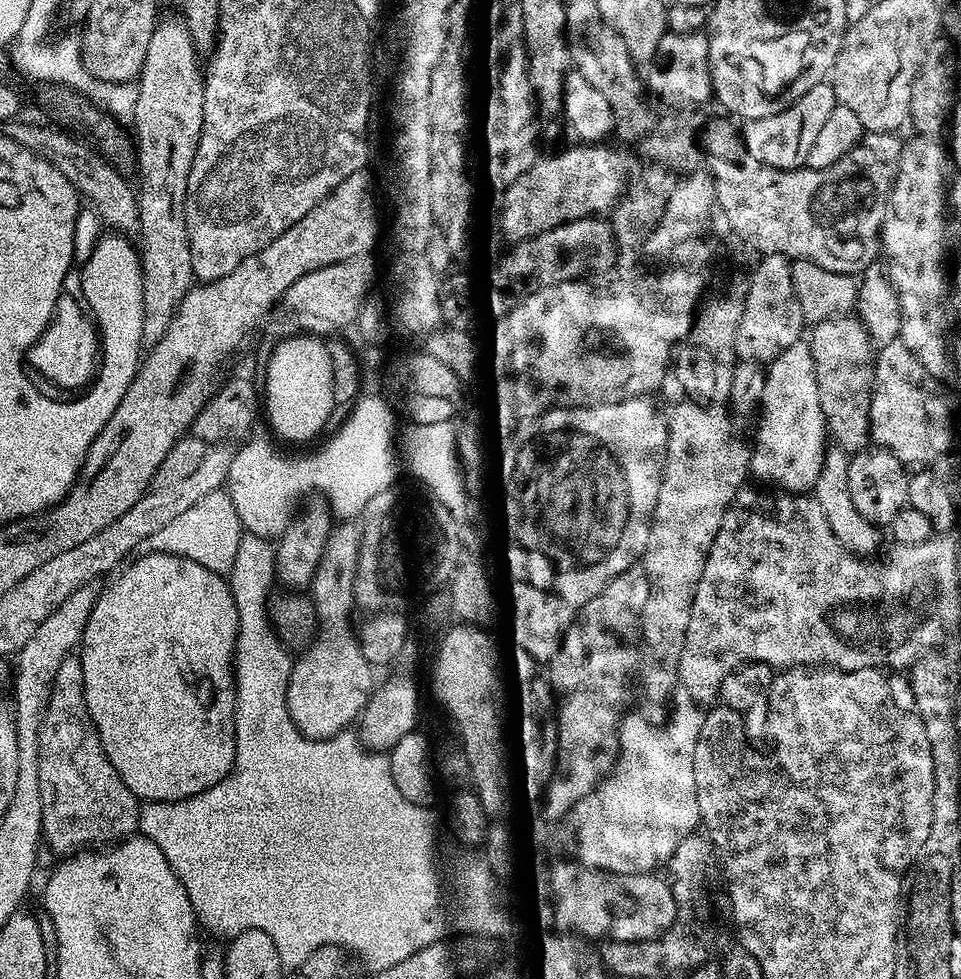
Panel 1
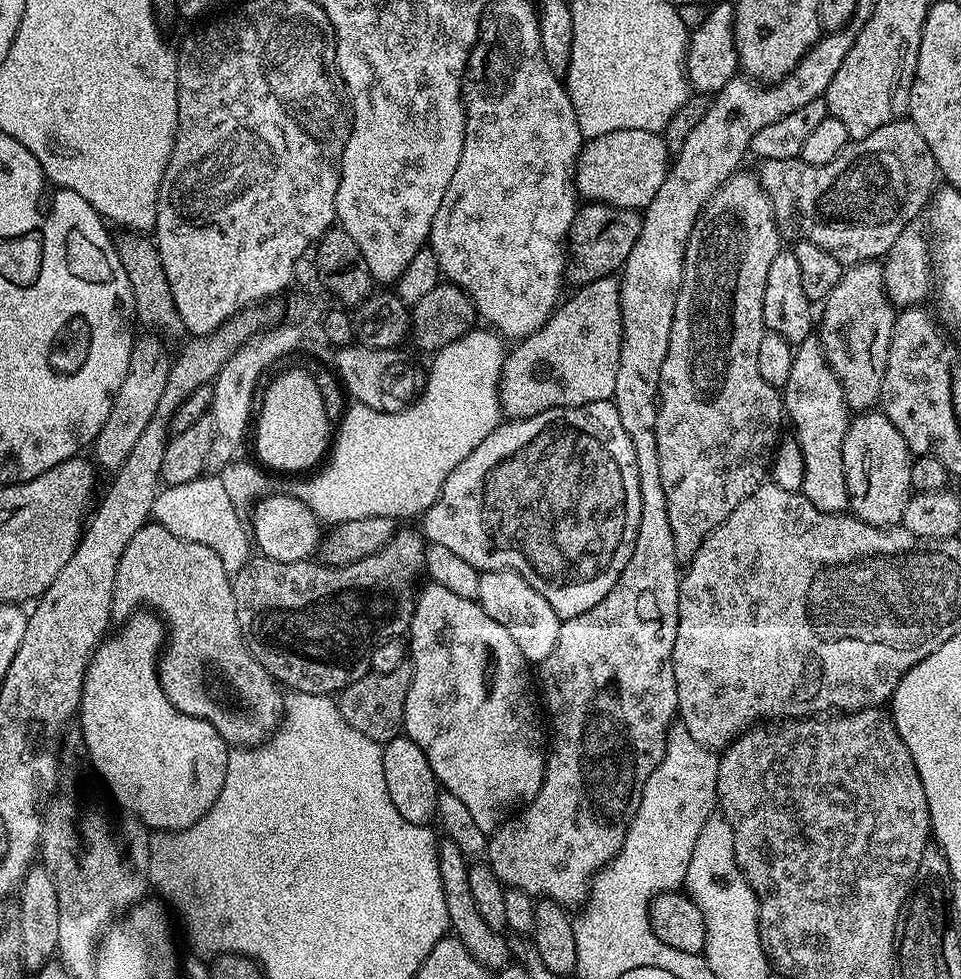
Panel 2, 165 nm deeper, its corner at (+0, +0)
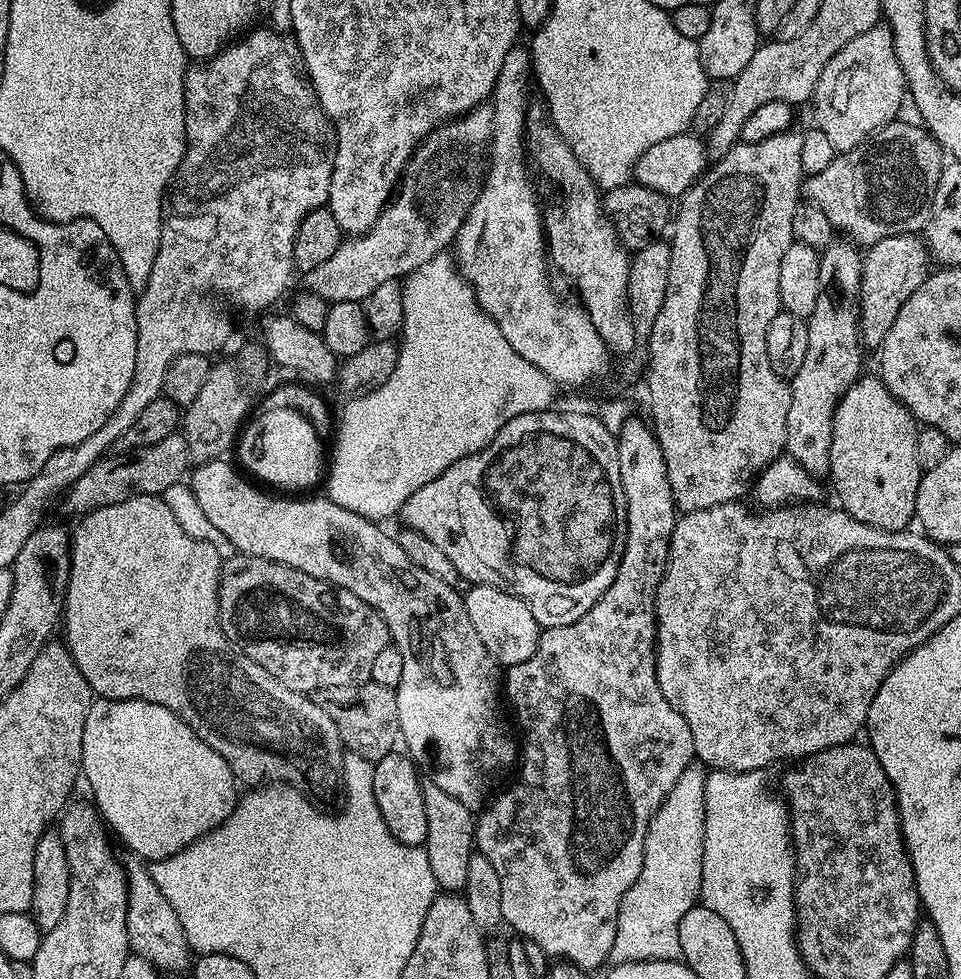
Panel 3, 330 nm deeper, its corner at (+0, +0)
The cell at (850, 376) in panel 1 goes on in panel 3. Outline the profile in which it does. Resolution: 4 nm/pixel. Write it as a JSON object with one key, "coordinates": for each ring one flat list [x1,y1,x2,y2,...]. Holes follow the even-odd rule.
{"coordinates":[[907,232,882,238,882,242,871,245,863,253,862,282,860,283,860,338,865,349,879,349,884,343,898,310,922,286,924,279,930,275,930,253,928,245,919,235]]}

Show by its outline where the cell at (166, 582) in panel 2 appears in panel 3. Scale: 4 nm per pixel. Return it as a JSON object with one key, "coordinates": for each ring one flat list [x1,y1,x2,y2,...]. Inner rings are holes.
{"coordinates":[[135,496,134,498,126,498,126,502,114,502,114,506,102,506,98,510,89,512,87,516,79,521,80,524,70,536,70,547,72,549,72,565,68,571,68,589,64,595,64,610,62,613,62,628,64,624,64,636,70,654,74,658,74,662,78,666,78,670,82,670,82,674,86,678,86,682,92,688,93,693,97,697,106,700,135,700,141,705,152,704,155,708,165,708,170,710,178,718,182,718,182,722,186,722,186,726,190,726,194,730,194,734,198,734,198,738,202,738,202,742,206,742,206,746,210,746,210,750,214,750,218,754,222,754,222,758,226,762,226,766,230,766,233,777,241,785,244,786,264,786,269,782,273,784,287,784,290,788,297,788,298,791,307,794,309,797,317,798,316,796,332,796,341,791,342,781,344,778,344,757,346,749,342,738,338,734,338,726,334,726,334,722,330,718,330,714,326,714,326,710,322,710,322,706,316,704,315,699,311,695,295,692,286,686,282,686,282,682,278,682,278,678,274,678,266,670,262,670,262,666,258,666,258,662,254,662,249,656,237,650,232,641,229,640,222,629,220,629,220,565,222,563,218,551,208,541,199,541,198,538,192,538,190,534,182,530,181,523,177,518,174,518,174,513,166,506,163,496]]}

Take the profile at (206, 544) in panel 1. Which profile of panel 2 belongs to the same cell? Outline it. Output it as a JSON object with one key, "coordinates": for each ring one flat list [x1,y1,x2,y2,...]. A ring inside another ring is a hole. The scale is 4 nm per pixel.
{"coordinates":[[205,474,190,482,163,487,152,507,153,521,184,541,209,546,218,554,226,572,233,576,251,559,252,540,240,518,241,513,230,501,223,477]]}

